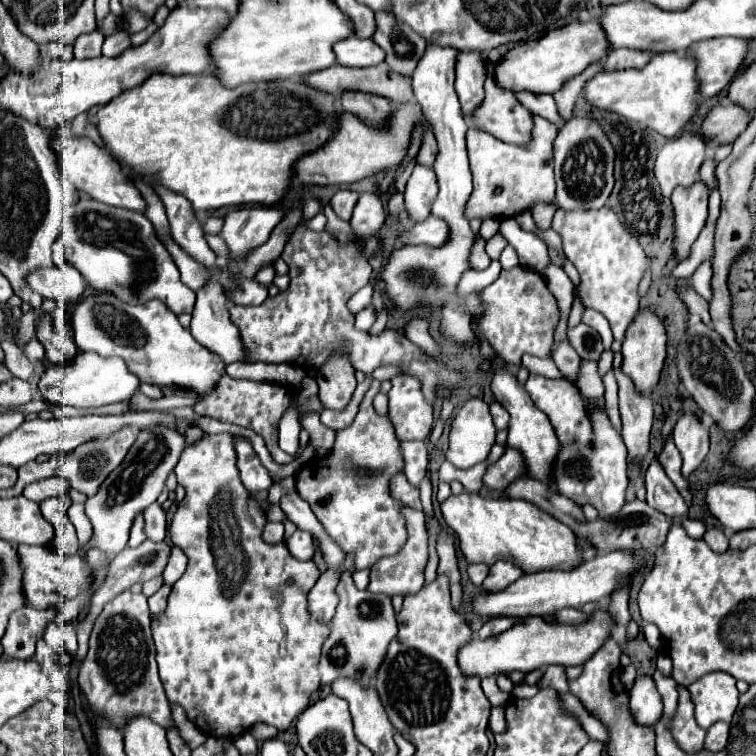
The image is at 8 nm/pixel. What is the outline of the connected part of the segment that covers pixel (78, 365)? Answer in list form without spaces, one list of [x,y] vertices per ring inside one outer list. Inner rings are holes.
[[[79,352],[67,364],[49,366],[39,380],[39,394],[47,404],[63,404],[75,408],[97,408],[121,400],[129,400],[137,388],[139,378],[127,372],[127,366],[119,358],[101,358],[95,352]]]

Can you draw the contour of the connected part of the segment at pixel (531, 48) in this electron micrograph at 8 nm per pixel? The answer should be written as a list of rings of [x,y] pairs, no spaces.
[[[595,20],[573,22],[563,28],[549,30],[545,36],[529,42],[521,42],[511,48],[493,68],[493,78],[499,88],[509,92],[535,92],[535,94],[553,94],[565,80],[583,72],[593,62],[599,62],[607,54],[607,38],[603,36]]]

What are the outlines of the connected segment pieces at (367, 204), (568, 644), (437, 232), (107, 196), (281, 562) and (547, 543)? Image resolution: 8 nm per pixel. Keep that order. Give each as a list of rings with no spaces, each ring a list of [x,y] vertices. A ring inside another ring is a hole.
[[[363,192],[355,206],[351,228],[365,238],[365,236],[375,236],[383,224],[385,224],[385,208],[381,204],[381,198],[377,194]]]
[[[595,612],[589,622],[581,626],[565,626],[565,624],[547,624],[541,616],[531,616],[525,620],[525,624],[517,624],[509,628],[503,634],[491,636],[487,640],[473,638],[471,642],[463,644],[457,652],[457,664],[461,668],[461,674],[471,678],[487,678],[487,676],[499,676],[509,672],[531,672],[537,668],[545,668],[549,664],[563,664],[563,666],[581,666],[585,660],[589,660],[597,648],[611,636],[611,620],[607,612]]]
[[[429,214],[423,222],[417,222],[407,234],[403,234],[407,244],[425,244],[431,248],[439,248],[449,240],[449,226],[441,218]]]
[[[55,136],[51,140],[51,148],[57,152],[57,162],[59,162],[63,180],[73,188],[87,192],[93,200],[99,200],[109,206],[119,206],[135,212],[145,210],[145,200],[141,198],[139,190],[131,182],[127,182],[119,164],[107,154],[105,148],[99,148],[95,142],[91,142],[85,136]]]
[[[229,432],[223,434],[205,434],[201,440],[197,440],[195,444],[187,446],[181,454],[179,464],[175,466],[175,474],[177,474],[177,482],[179,486],[185,488],[185,498],[181,500],[181,504],[177,506],[177,512],[171,520],[169,526],[169,534],[171,534],[171,542],[181,548],[185,552],[185,556],[189,558],[187,570],[185,574],[173,584],[173,590],[167,598],[167,608],[163,610],[163,614],[155,616],[151,622],[151,632],[153,632],[153,640],[155,640],[155,648],[157,648],[157,664],[159,664],[159,676],[161,682],[165,686],[165,694],[169,698],[169,702],[179,704],[185,708],[187,718],[205,730],[207,736],[229,736],[229,738],[237,738],[245,732],[251,730],[253,724],[271,724],[277,730],[285,732],[291,728],[293,720],[311,704],[311,696],[319,690],[319,672],[317,672],[317,664],[319,664],[319,656],[321,656],[321,648],[323,642],[327,640],[327,636],[331,634],[329,624],[319,622],[311,612],[309,612],[309,604],[307,604],[307,592],[309,588],[313,588],[313,584],[319,578],[319,568],[313,560],[301,562],[295,560],[291,556],[291,552],[287,552],[285,542],[279,544],[269,544],[263,540],[263,526],[267,524],[267,516],[265,510],[259,506],[259,502],[255,498],[251,498],[251,494],[247,492],[247,488],[243,486],[241,478],[239,478],[239,470],[237,470],[237,454],[235,454],[235,436]],[[293,578],[293,584],[287,584],[287,580]]]
[[[463,492],[443,502],[441,514],[445,524],[457,534],[459,548],[467,562],[485,562],[491,566],[497,560],[511,560],[527,574],[551,568],[571,570],[581,564],[575,532],[531,502],[483,498],[479,492]]]

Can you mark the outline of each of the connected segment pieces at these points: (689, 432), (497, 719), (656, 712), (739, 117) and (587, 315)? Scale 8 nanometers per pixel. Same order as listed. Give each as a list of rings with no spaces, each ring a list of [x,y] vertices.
[[[695,412],[683,414],[673,428],[673,440],[683,456],[683,476],[689,476],[709,452],[707,422]]]
[[[493,707],[489,718],[489,729],[493,734],[504,732],[507,728],[505,720],[505,708]]]
[[[639,676],[629,690],[629,706],[635,722],[653,726],[663,714],[663,702],[657,692],[655,680],[651,676]]]
[[[725,104],[713,108],[707,118],[703,120],[701,134],[711,146],[719,144],[733,144],[733,140],[749,126],[753,118],[753,112],[747,112],[739,104]]]
[[[586,309],[583,312],[582,320],[583,323],[587,324],[591,328],[595,328],[601,338],[603,338],[603,348],[609,350],[611,348],[611,342],[613,342],[613,336],[611,336],[611,328],[607,324],[607,320],[603,318],[603,315],[593,309]]]

